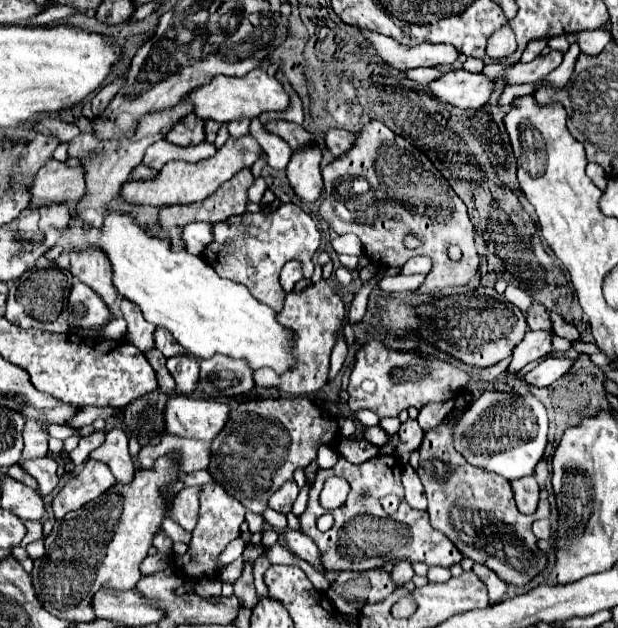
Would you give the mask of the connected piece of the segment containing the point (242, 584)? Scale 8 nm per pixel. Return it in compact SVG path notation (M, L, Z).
M245 563L243 575L235 583L235 595L241 601L245 609L253 609L253 603L257 603L255 595L255 585L253 585L253 573L251 573L251 563Z

